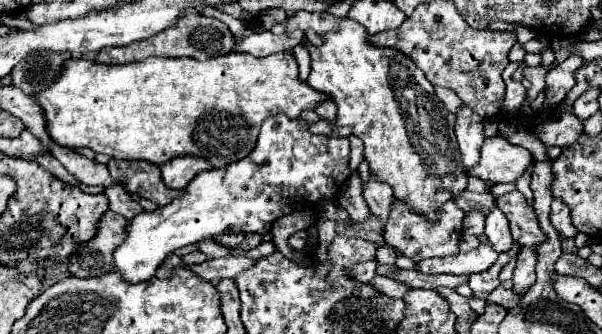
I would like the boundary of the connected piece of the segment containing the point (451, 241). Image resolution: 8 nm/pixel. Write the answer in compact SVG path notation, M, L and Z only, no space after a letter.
M394 201L392 211L390 211L390 219L384 227L386 243L392 245L394 249L398 249L400 253L404 253L406 257L414 259L414 261L420 261L420 259L426 259L426 257L456 255L458 243L462 239L462 219L464 219L466 213L454 201L448 201L438 211L440 211L440 219L436 223L432 223L428 219L424 221L422 215L414 215L402 201Z

